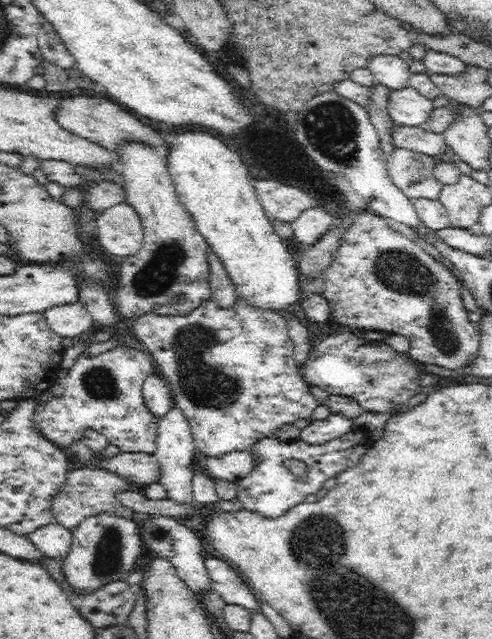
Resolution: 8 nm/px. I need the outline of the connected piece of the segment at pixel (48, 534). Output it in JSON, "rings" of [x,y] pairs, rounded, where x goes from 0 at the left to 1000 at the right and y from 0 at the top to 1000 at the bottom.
{"rings":[[[104,818],[71,833],[61,833],[57,840],[63,848],[89,867],[91,872],[126,878],[146,853],[146,829],[124,823],[120,818]]]}

